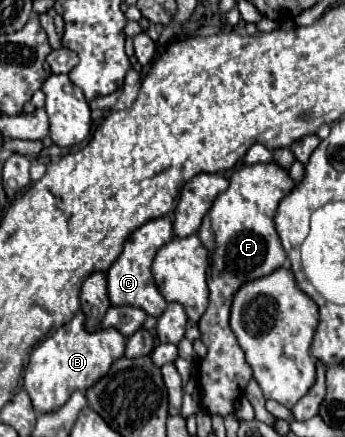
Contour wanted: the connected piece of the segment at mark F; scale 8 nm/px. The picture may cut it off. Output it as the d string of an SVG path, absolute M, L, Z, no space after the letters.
M268 163L268 165L246 165L230 177L230 187L216 197L212 205L212 233L216 249L210 257L210 305L198 321L200 339L208 347L204 359L198 361L198 385L202 389L200 405L208 415L226 417L234 411L234 401L244 395L248 381L252 379L250 365L244 359L234 331L230 329L230 303L234 291L252 279L270 275L272 271L286 265L286 253L274 227L274 213L282 197L294 189L294 181L288 171Z

